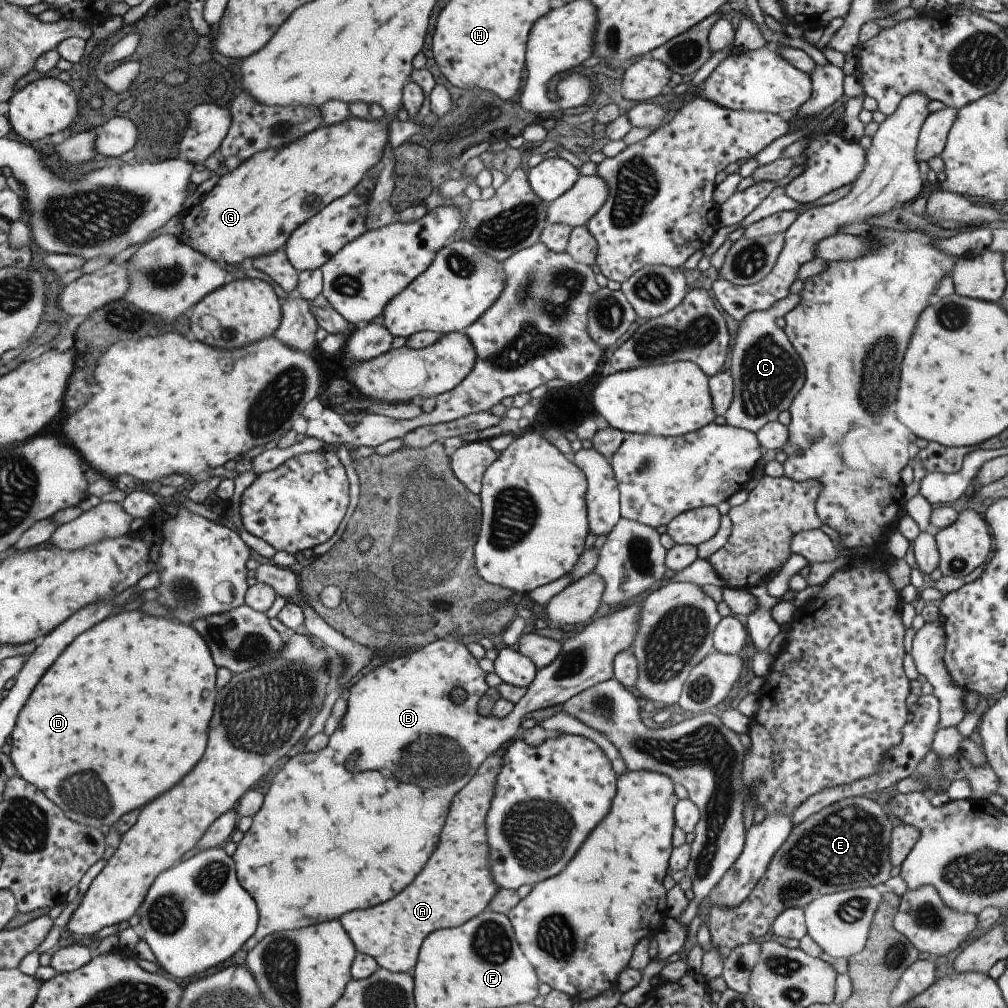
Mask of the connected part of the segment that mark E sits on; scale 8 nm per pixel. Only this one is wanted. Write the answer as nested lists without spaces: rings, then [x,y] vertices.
[[[847,797],[819,812],[807,816],[801,824],[795,824],[787,836],[787,840],[777,848],[775,854],[766,866],[763,876],[757,881],[747,898],[735,908],[723,906],[710,906],[707,910],[707,929],[711,936],[711,945],[718,949],[724,960],[729,952],[737,946],[754,940],[763,940],[770,933],[770,927],[775,917],[787,908],[803,908],[819,894],[839,892],[847,888],[861,888],[861,886],[875,886],[889,878],[891,862],[887,858],[890,832],[892,831],[890,819],[883,809],[873,800],[865,797]]]

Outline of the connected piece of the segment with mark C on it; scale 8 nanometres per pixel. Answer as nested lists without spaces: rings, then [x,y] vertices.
[[[798,294],[775,302],[763,311],[754,311],[739,321],[737,338],[729,352],[729,375],[732,379],[732,400],[725,412],[728,426],[758,432],[765,424],[776,421],[782,411],[787,411],[792,399],[804,384],[804,367],[791,347],[783,329],[774,320],[783,317],[798,304]]]

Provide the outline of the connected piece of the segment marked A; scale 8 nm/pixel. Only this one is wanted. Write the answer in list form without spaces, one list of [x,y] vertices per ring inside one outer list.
[[[489,755],[481,762],[471,780],[460,791],[457,791],[451,800],[443,828],[439,833],[437,848],[433,850],[421,872],[405,888],[402,888],[401,892],[381,904],[349,911],[338,918],[357,953],[371,956],[377,962],[378,967],[392,973],[411,973],[415,966],[418,948],[425,936],[437,929],[459,926],[487,908],[488,902],[493,898],[498,887],[489,872],[485,815],[489,810],[499,770],[501,770],[501,757]]]

